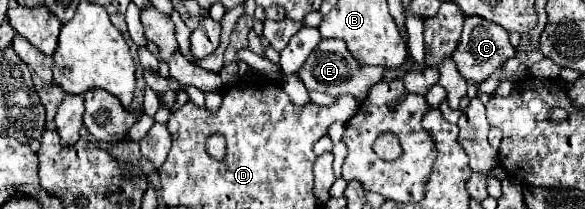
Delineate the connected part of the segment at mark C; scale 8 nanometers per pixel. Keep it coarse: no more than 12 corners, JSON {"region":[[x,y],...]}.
{"region":[[465,17],[453,53],[467,81],[483,83],[515,47],[509,33]]}

